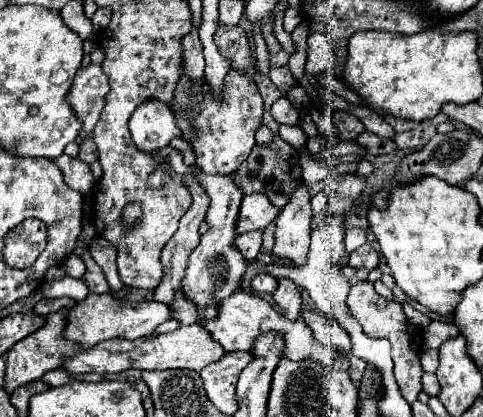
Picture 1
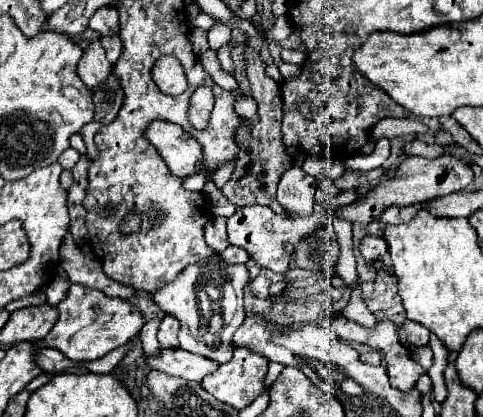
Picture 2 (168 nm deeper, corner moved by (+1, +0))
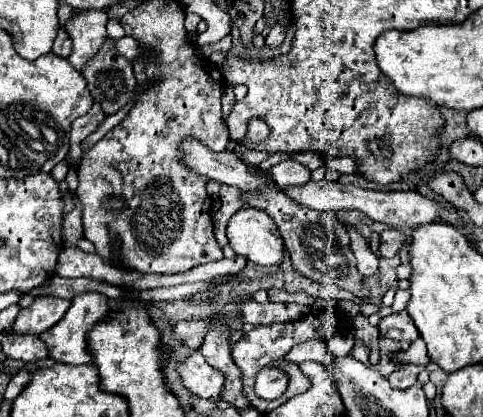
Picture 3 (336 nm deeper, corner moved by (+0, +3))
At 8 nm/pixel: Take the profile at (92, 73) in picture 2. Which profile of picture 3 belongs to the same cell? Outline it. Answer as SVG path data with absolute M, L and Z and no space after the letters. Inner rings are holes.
M77 10L73 18L63 26L73 40L73 52L69 56L69 64L77 70L85 66L93 54L101 48L107 38L107 12L103 10Z

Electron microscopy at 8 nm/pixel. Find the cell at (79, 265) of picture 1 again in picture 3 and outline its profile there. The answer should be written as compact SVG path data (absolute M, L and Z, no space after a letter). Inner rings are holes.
M85 292L85 294L75 296L65 318L41 334L41 340L47 344L49 358L53 358L55 362L63 362L63 364L89 364L93 358L87 352L87 332L95 326L95 322L103 320L107 316L107 312L109 312L109 306L107 306L107 298L103 294Z

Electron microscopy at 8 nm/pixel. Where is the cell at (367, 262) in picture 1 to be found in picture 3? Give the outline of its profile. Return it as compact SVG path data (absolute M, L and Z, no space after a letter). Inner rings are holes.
M385 230L381 234L381 246L379 246L379 250L381 250L381 254L385 258L393 258L393 256L397 256L397 252L403 248L405 242L407 240L405 240L403 232L399 232L399 230Z

